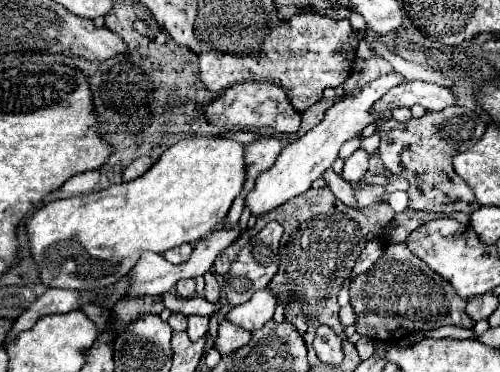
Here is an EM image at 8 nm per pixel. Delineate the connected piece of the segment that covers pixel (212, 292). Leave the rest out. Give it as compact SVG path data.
M204 273L204 279L206 279L206 289L204 289L204 295L210 303L220 303L222 299L222 293L220 293L220 285L218 285L218 279L212 275L212 273Z

